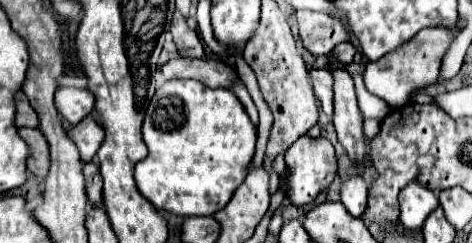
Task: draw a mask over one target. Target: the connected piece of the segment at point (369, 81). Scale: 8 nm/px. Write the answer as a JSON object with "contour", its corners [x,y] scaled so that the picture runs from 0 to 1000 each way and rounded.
{"contour":[[[896,119],[854,193],[811,226],[803,251],[782,251],[769,300],[773,358],[782,383],[816,407],[828,440],[854,440],[867,416],[867,383],[875,366],[900,366],[926,342],[934,243],[964,152],[964,119]]]}

